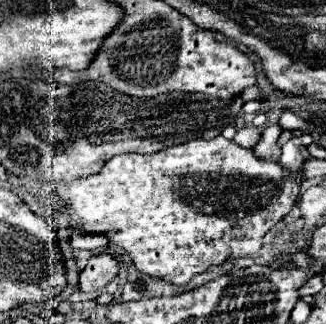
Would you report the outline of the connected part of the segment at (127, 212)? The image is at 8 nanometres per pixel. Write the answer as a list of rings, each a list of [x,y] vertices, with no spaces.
[[[216,136],[212,140],[202,140],[202,138],[188,140],[186,144],[176,144],[176,146],[170,146],[166,150],[160,150],[160,152],[154,152],[154,154],[120,154],[120,156],[110,158],[102,166],[102,170],[96,172],[96,174],[90,174],[86,178],[76,178],[76,180],[70,180],[70,182],[64,182],[64,180],[54,182],[56,196],[78,218],[76,220],[76,230],[106,236],[110,242],[114,242],[118,248],[122,248],[132,258],[132,262],[136,264],[138,272],[154,276],[154,278],[162,278],[162,280],[166,280],[166,282],[170,282],[174,286],[184,286],[192,276],[208,270],[210,266],[222,264],[222,262],[226,262],[230,258],[246,258],[246,256],[258,254],[264,234],[294,206],[294,202],[298,198],[298,188],[300,186],[294,180],[288,178],[288,172],[282,168],[280,162],[258,160],[252,154],[252,150],[240,148],[232,140],[226,140],[224,136]]]

